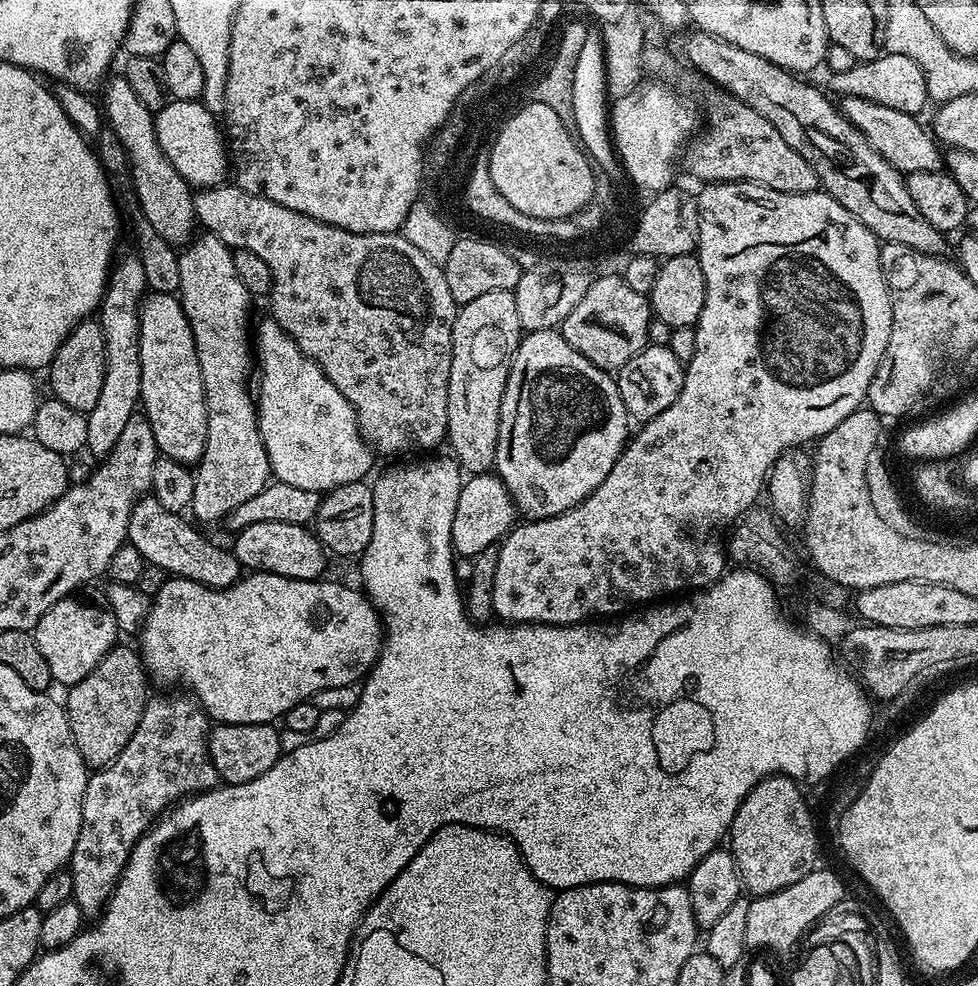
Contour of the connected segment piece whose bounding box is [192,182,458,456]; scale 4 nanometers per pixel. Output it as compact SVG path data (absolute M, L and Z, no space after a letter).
M225 182L217 184L215 188L202 188L193 195L194 210L199 227L204 232L212 232L218 238L222 238L222 242L227 244L229 248L235 250L250 250L250 254L258 254L258 258L262 258L262 262L266 262L266 266L270 266L272 271L272 291L270 293L270 301L272 300L271 319L276 320L282 326L282 330L286 330L286 334L290 338L294 338L297 346L303 350L310 359L314 360L318 367L326 374L326 378L330 378L330 382L334 382L334 386L338 386L338 390L350 402L350 406L356 411L356 421L360 427L360 434L363 436L367 444L371 444L377 453L385 452L388 456L396 456L399 452L416 452L412 454L424 454L427 448L436 448L439 444L445 443L448 434L448 419L446 418L446 406L448 405L448 383L450 382L450 358L452 357L452 327L454 326L454 318L458 311L458 305L454 297L450 294L450 286L446 286L446 278L441 265L435 264L430 258L426 258L426 254L422 254L422 250L418 250L418 246L414 246L408 241L403 234L395 232L351 232L350 230L342 230L333 224L323 224L314 218L310 218L306 214L298 214L298 210L290 210L286 206L278 206L278 202L270 202L270 198L259 196L258 194L250 194L246 190L242 190L234 182Z

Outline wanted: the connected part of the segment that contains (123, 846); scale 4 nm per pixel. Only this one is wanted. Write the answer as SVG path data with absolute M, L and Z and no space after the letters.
M153 695L147 701L141 721L125 749L109 765L89 775L86 790L82 794L82 826L78 830L78 842L70 861L74 882L72 899L83 910L85 917L99 917L108 907L108 900L124 874L124 867L134 846L169 808L189 796L195 796L197 792L209 792L221 783L218 770L214 768L208 753L210 717L200 707L199 700L184 695Z

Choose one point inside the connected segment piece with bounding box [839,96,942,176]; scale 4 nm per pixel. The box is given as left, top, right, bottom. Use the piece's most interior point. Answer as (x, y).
(902, 141)

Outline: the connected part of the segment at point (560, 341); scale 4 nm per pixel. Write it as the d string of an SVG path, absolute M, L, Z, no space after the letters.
M547 328L524 332L510 366L502 414L498 422L495 475L505 484L513 502L528 520L545 520L578 506L614 470L614 462L630 439L630 417L615 379L594 366L570 342L563 331Z

